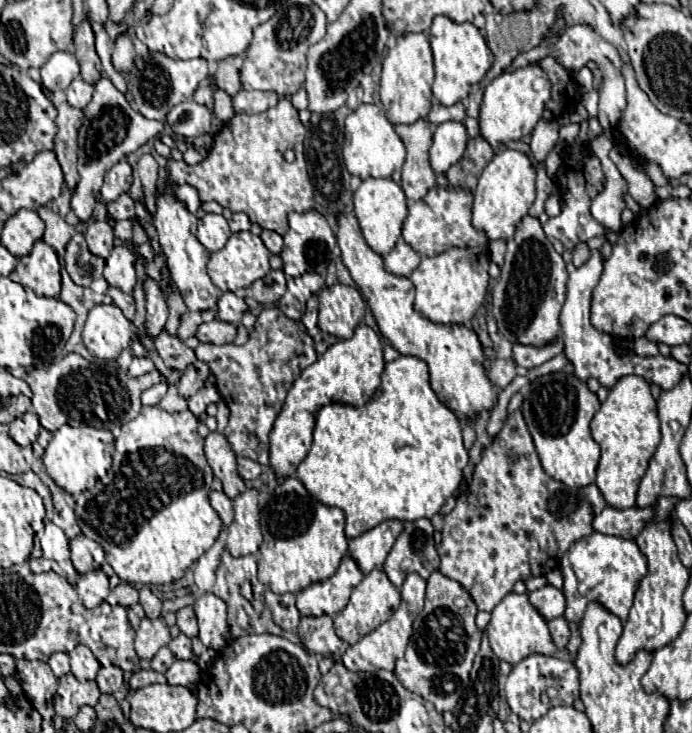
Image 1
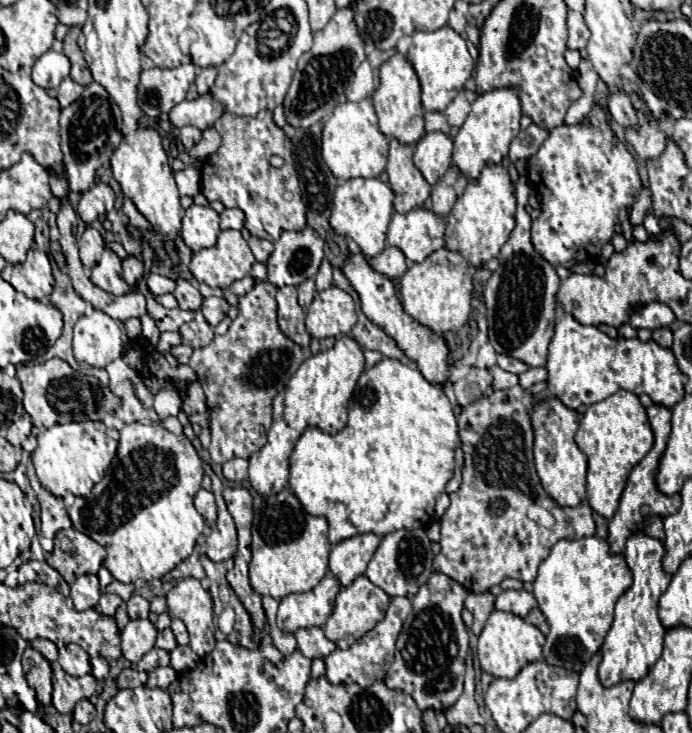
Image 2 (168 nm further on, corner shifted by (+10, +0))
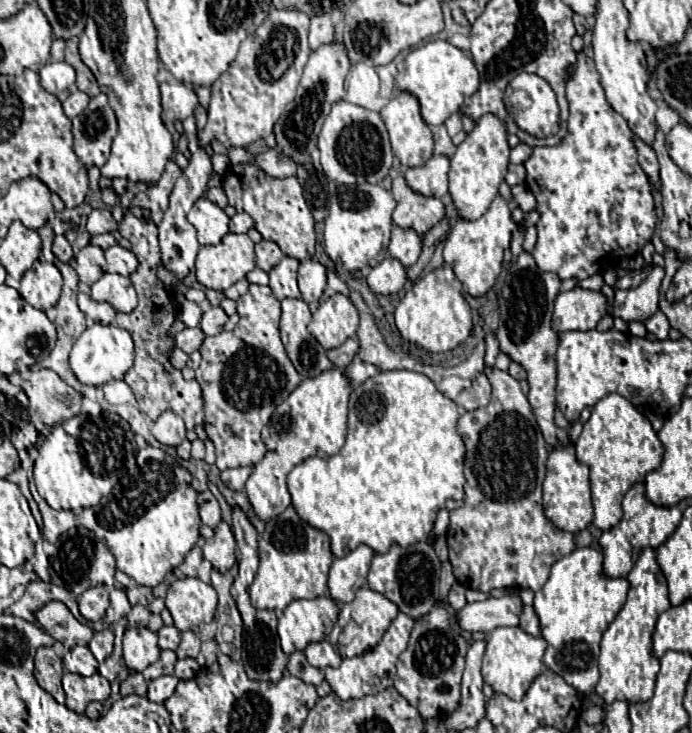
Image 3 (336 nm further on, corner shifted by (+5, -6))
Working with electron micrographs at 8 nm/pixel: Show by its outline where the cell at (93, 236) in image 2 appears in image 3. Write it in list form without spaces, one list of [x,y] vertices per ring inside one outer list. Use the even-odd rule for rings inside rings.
[[[86,245],[76,257],[76,273],[78,279],[86,285],[92,285],[94,281],[98,281],[98,277],[102,277],[102,273],[106,271],[106,259],[104,259],[104,251],[96,245]]]

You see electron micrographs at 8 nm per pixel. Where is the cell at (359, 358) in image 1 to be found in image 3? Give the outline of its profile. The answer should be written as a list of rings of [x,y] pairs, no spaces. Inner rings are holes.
[[[332,367],[316,377],[304,379],[274,411],[270,423],[262,431],[266,443],[264,459],[254,465],[248,481],[246,493],[262,521],[268,521],[282,513],[290,505],[290,493],[286,485],[286,475],[310,455],[330,457],[338,453],[346,441],[348,431],[348,397],[352,393],[350,379],[344,369]]]

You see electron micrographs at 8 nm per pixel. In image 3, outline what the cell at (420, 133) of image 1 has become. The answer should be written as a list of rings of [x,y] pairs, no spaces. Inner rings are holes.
[[[404,175],[392,177],[392,195],[398,201],[394,209],[394,223],[400,227],[410,227],[422,235],[444,217],[444,203],[436,197],[416,193],[406,183]]]

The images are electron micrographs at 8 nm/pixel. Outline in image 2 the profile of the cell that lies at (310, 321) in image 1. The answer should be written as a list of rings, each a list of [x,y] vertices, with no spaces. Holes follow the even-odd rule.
[[[305,279],[305,283],[301,283],[297,287],[299,291],[299,305],[305,309],[311,301],[313,301],[313,295],[315,295],[315,281],[313,279]]]

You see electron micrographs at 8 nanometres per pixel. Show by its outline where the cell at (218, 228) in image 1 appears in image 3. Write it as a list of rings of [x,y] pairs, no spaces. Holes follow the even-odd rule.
[[[202,197],[194,203],[192,211],[188,213],[188,221],[194,225],[200,245],[218,245],[228,233],[230,219],[220,207]]]

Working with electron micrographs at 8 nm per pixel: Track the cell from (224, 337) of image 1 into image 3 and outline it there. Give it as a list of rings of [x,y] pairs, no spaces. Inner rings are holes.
[[[194,327],[194,329],[184,329],[176,335],[176,347],[180,347],[184,353],[192,353],[196,349],[200,349],[204,341],[204,333],[200,327]]]

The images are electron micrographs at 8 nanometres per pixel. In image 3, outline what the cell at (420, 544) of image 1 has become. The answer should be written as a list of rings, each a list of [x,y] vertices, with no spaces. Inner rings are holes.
[[[414,543],[410,547],[392,545],[390,551],[374,555],[368,571],[368,587],[394,601],[402,613],[414,619],[426,615],[434,607],[438,599],[438,579],[440,579],[440,559],[436,557],[430,543]]]

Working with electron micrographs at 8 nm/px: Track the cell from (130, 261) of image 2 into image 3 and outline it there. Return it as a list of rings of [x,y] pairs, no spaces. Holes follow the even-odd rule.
[[[114,245],[104,253],[106,253],[106,263],[110,273],[120,273],[124,277],[130,277],[138,269],[138,257],[130,249],[122,249]]]

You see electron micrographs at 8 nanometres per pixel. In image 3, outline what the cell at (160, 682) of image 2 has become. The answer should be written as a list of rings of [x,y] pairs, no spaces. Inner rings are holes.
[[[162,675],[158,679],[152,679],[148,683],[147,697],[150,701],[156,701],[156,703],[164,703],[176,689],[178,685],[178,677],[174,675]]]

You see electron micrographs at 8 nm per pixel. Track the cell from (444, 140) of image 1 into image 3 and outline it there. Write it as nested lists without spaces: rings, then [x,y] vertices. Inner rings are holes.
[[[432,155],[422,167],[408,167],[404,177],[416,193],[442,199],[448,193],[448,167],[446,155]]]

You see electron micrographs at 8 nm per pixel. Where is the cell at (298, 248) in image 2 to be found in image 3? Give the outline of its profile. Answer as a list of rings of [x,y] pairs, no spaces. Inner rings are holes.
[[[284,257],[268,275],[270,275],[270,289],[276,299],[286,299],[286,297],[300,297],[296,275],[298,275],[300,261],[296,257]]]

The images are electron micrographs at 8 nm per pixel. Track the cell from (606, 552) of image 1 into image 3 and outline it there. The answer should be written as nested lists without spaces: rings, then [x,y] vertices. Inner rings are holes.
[[[574,549],[570,555],[552,565],[548,581],[534,597],[542,637],[548,643],[544,665],[558,673],[568,685],[574,685],[582,697],[588,697],[598,683],[598,653],[602,635],[622,609],[630,589],[630,583],[624,577],[606,577],[602,571],[602,561],[604,555],[598,549]]]

